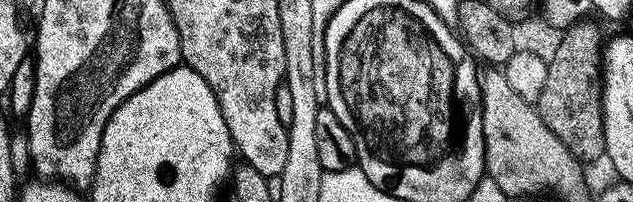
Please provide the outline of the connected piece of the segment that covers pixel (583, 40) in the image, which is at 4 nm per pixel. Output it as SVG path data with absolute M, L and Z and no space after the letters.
M594 19L578 21L561 34L562 42L549 58L547 89L536 106L548 131L556 135L579 159L602 157L606 152L606 132L602 114L602 74L604 40L602 29Z

